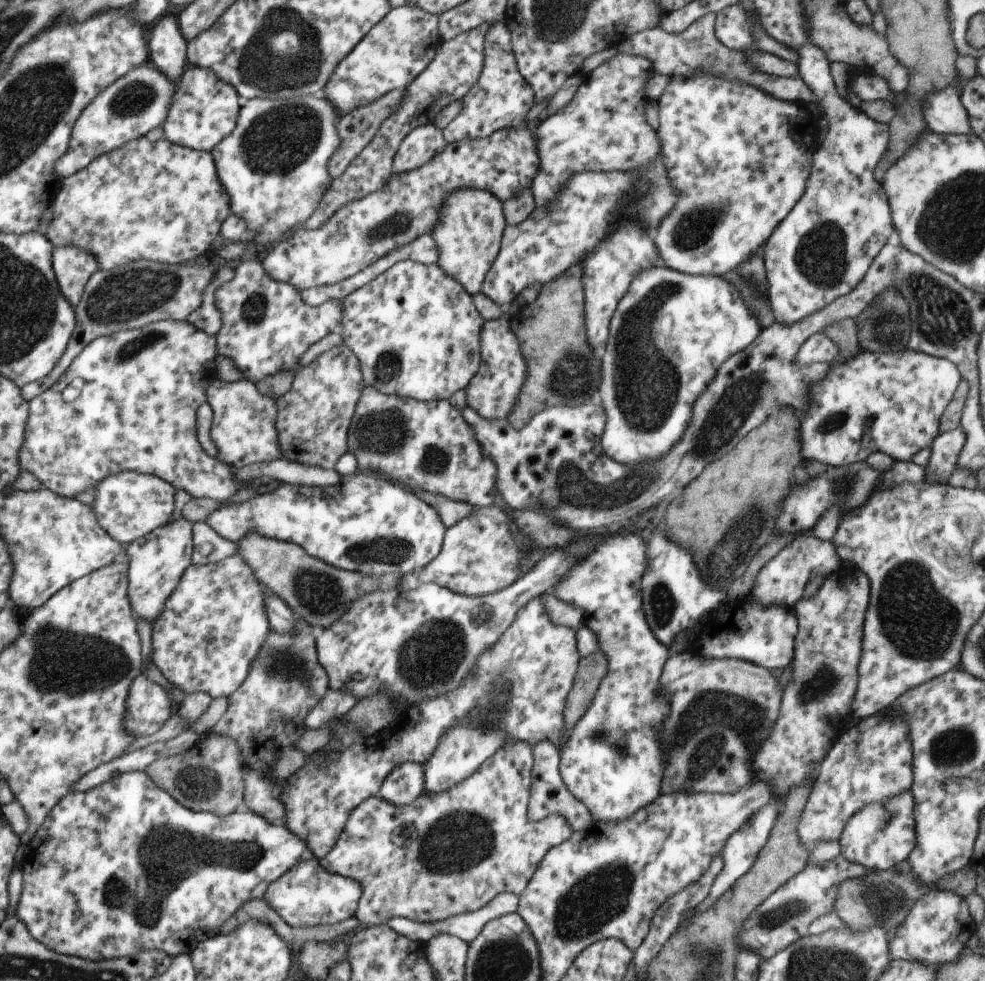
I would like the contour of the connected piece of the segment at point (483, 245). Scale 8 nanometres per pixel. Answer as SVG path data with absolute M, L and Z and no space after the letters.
M482 189L455 190L455 193L450 193L445 198L439 210L439 221L430 232L438 253L436 264L444 271L444 274L459 282L470 295L480 292L486 273L491 269L494 259L498 256L506 225L503 202L497 196Z

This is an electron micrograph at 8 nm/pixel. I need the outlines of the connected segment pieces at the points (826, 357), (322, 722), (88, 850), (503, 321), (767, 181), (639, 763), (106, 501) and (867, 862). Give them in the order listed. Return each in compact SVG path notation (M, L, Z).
M824 333L813 334L797 352L796 362L799 365L810 363L832 364L839 357L839 346Z
M328 689L321 702L316 705L305 718L307 730L318 730L340 720L356 703L352 693Z
M130 771L117 774L87 791L71 790L58 805L51 810L47 820L33 834L32 840L24 850L21 869L23 887L15 915L27 926L30 934L43 943L48 950L70 957L80 957L89 961L106 961L122 957L131 957L140 951L164 951L176 958L178 955L190 955L196 945L202 944L210 937L218 935L219 928L244 903L254 899L264 899L266 889L287 873L301 858L308 853L304 838L289 831L284 823L268 822L258 813L230 813L216 816L206 811L195 811L180 804L171 794L162 790L147 771Z
M509 316L483 322L479 334L480 366L465 388L467 405L482 418L506 419L512 412L527 377L527 364L519 347L518 337L511 329Z
M697 71L692 78L683 80L675 75L671 83L665 88L659 103L659 127L657 135L661 143L661 155L667 170L669 181L677 190L678 202L674 208L661 220L660 226L653 233L652 239L658 249L661 263L672 270L686 273L687 275L718 275L721 276L735 269L740 263L747 261L760 247L763 242L772 234L772 231L788 216L790 210L796 202L800 200L804 192L808 175L810 174L812 157L818 148L817 142L817 120L806 108L806 104L784 102L780 99L768 97L763 91L756 90L750 85L728 81L716 77L711 73L700 73Z
M634 532L610 533L592 552L560 579L552 594L563 603L582 608L584 622L595 632L599 648L607 660L607 673L584 716L569 731L567 741L559 749L559 771L568 792L588 807L593 822L623 821L654 801L661 793L661 780L667 762L660 750L660 724L669 717L669 698L658 696L660 677L672 653L653 633L642 606L641 580L647 567L647 542Z
M124 471L106 477L95 486L96 501L92 505L100 526L120 544L130 545L139 538L146 537L154 529L159 529L170 521L174 510L172 483L156 475L143 475L136 471Z
M910 788L887 801L870 803L857 810L846 821L839 836L841 855L851 863L878 871L888 870L908 860L916 846L914 805Z

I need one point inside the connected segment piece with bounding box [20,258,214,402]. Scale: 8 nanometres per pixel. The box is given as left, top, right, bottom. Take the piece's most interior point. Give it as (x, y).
(133, 296)

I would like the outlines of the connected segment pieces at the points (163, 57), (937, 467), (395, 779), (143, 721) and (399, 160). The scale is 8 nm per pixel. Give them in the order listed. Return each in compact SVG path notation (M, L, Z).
M177 15L164 16L154 26L150 42L152 65L174 82L184 73L188 41Z
M961 426L953 431L938 435L931 444L931 456L924 467L927 483L948 484L958 468L957 462L965 443Z
M417 762L396 765L382 781L378 796L397 807L411 805L425 790L425 768Z
M138 675L129 688L123 726L136 738L158 732L170 716L168 693L144 675Z
M431 120L416 127L400 143L398 152L393 158L392 175L420 168L439 155L447 143L443 137L443 129L436 128Z

